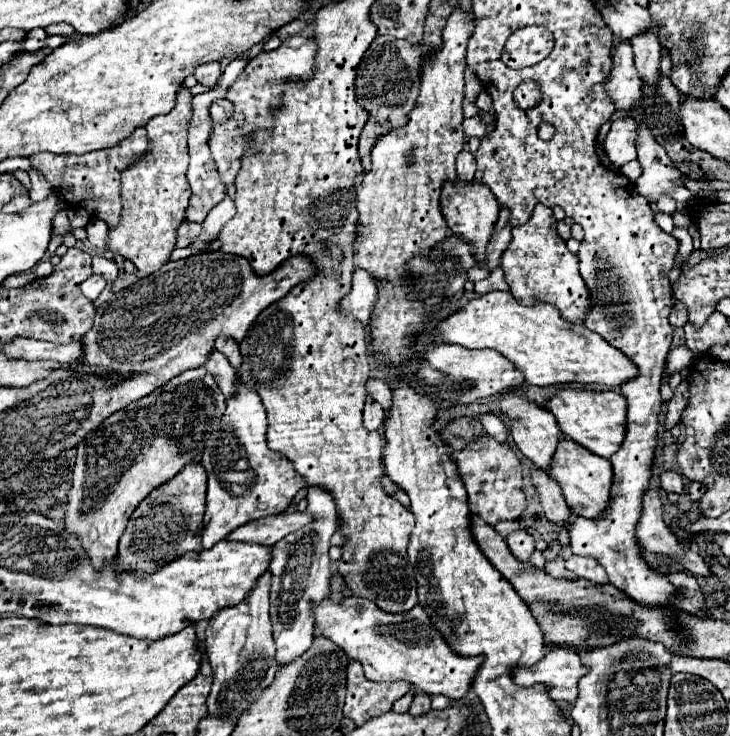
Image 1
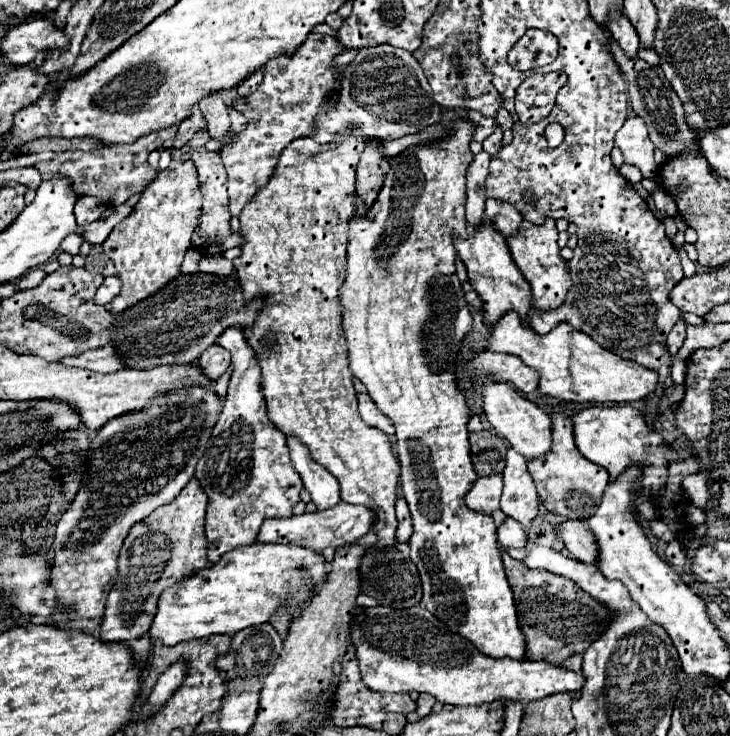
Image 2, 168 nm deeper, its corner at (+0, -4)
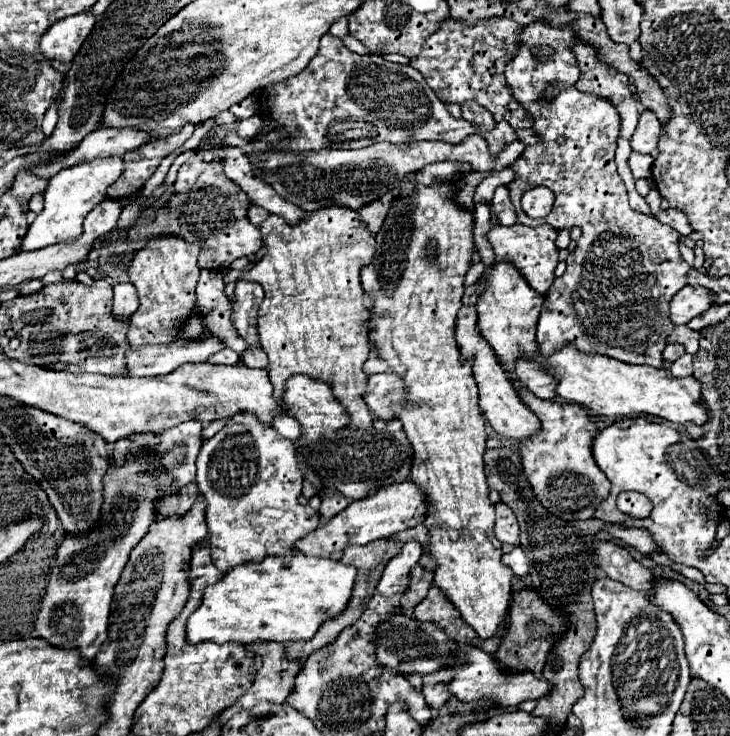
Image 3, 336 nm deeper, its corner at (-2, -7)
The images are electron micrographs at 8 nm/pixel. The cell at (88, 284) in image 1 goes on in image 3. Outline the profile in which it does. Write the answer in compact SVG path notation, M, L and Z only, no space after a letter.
M117 283L113 287L113 315L123 315L123 317L129 317L137 305L139 305L139 299L137 299L137 291L131 283Z

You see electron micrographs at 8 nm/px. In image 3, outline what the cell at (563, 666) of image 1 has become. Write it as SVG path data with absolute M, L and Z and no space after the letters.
M405 613L391 615L387 621L377 625L377 653L375 661L385 671L395 671L403 677L425 677L439 673L441 669L455 671L455 677L447 683L447 689L461 703L487 701L497 709L515 709L523 701L537 701L545 697L553 685L545 679L537 679L533 673L501 673L497 659L475 645L457 645L443 629L437 629L431 621L417 621Z

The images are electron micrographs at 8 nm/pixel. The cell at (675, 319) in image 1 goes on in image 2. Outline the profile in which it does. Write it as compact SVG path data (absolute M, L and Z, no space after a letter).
M679 320L679 322L673 326L673 330L671 330L669 338L667 338L667 350L669 350L673 356L677 354L677 350L681 348L681 344L683 344L683 340L685 340L685 328L687 328L687 324L685 324L683 320Z

